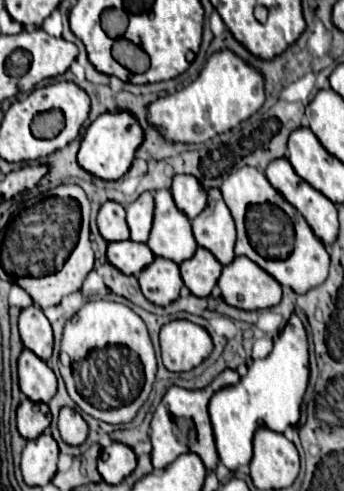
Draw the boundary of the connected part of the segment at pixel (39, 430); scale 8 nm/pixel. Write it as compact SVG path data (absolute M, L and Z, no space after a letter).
M24 399L18 407L18 431L24 439L40 437L50 425L50 409L46 403L32 403Z

